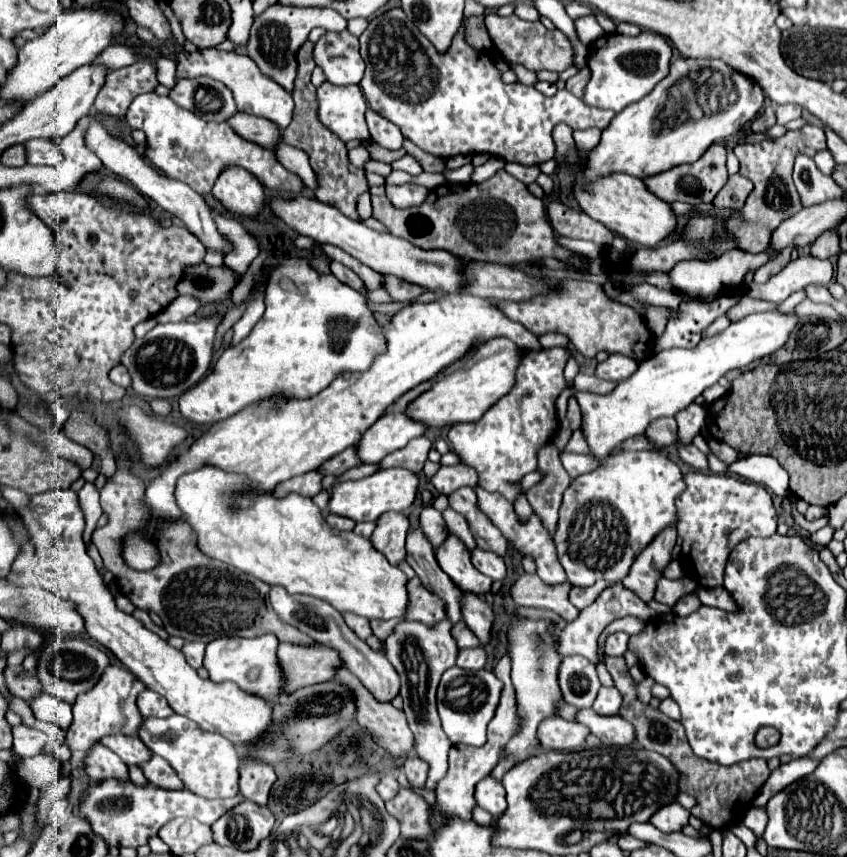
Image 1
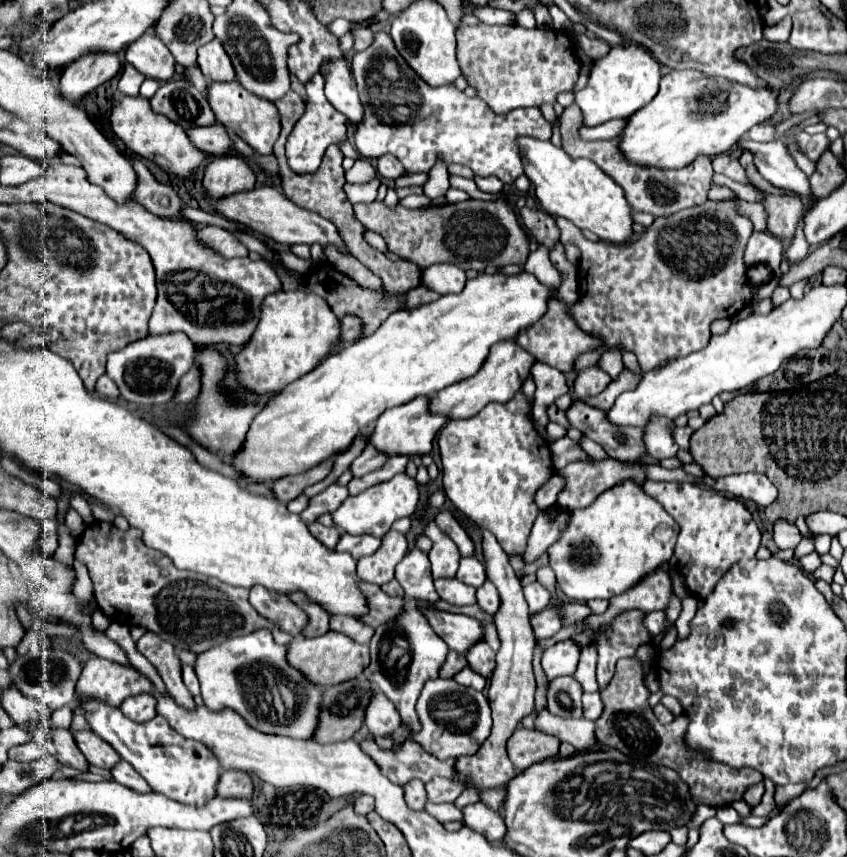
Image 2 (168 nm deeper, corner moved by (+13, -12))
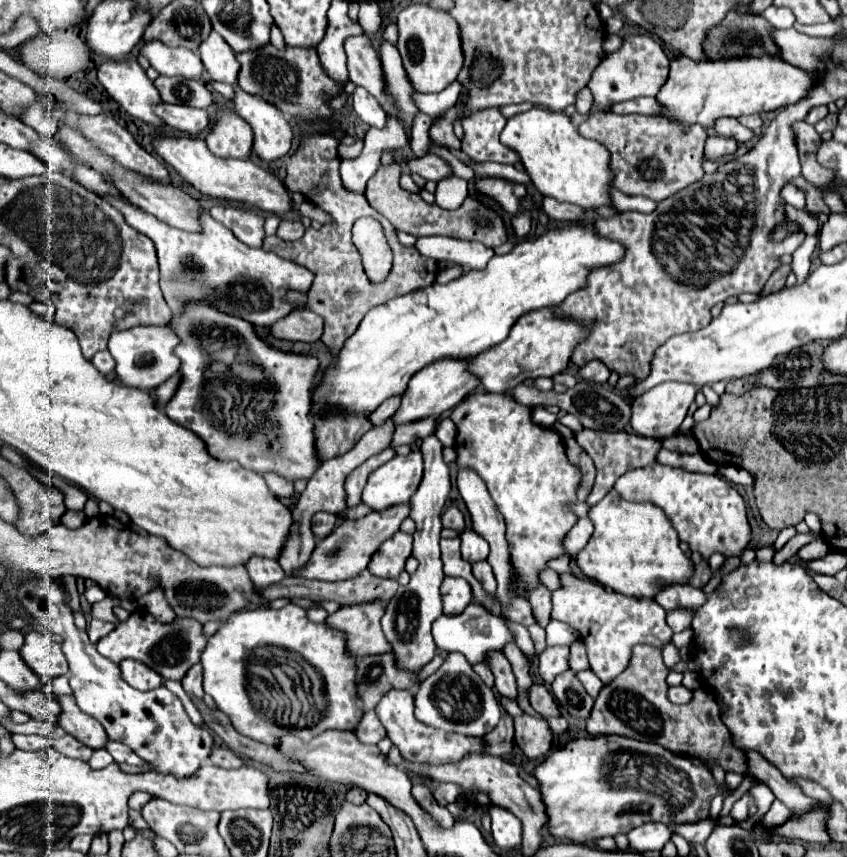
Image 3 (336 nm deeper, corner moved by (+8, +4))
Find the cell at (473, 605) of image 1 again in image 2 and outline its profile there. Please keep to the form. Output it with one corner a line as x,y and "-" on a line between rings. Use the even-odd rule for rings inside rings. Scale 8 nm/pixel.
478,642
476,646
472,646
466,654
466,660
468,666
474,668
474,672
490,680
490,672
494,672
494,652
486,642

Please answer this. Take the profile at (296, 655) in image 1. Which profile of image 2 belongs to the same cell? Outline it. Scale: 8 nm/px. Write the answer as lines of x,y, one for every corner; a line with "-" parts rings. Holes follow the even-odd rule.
326,632
324,636
318,638
302,638
296,636
290,646
288,646
288,662
298,668
308,680
312,680
318,686
330,686
330,684
340,684
342,680
356,678
364,672
366,664
370,662
368,648
364,644
354,642
346,634
340,632

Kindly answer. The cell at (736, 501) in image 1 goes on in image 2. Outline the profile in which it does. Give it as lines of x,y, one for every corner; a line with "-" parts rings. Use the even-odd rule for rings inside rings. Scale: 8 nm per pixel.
646,480
642,490
652,496
680,526
674,556
680,562
680,572
686,576
688,590
694,598
704,600
716,586
716,582
728,572
730,566
740,560
754,558
760,548
760,530
752,520
752,514
736,498
726,498
712,488
692,482
654,482

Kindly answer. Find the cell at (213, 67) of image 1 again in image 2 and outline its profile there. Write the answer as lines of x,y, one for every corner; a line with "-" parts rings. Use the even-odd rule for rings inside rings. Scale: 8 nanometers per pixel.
234,80
234,82
226,82
226,84
210,82
208,102
210,102
216,118
228,130
236,132
258,154
262,154
262,156
272,154
272,146
278,140
278,136
280,136
280,116
278,116
276,106
270,104
270,100
262,100
262,98
254,96
252,92
246,92
246,88
242,88
238,84
238,80

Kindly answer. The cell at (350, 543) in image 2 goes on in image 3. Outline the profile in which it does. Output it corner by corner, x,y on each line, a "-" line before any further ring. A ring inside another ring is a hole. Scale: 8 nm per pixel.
401,504
399,508
387,508
387,512
369,512
367,516
363,516
359,520
345,520
327,538
317,542
317,546
311,554
311,560
295,576
311,578
311,580
327,580
327,582
347,580
351,576
357,576
357,572
367,568
371,554
399,530
403,516
409,516
409,504
-
327,562
333,568
327,568

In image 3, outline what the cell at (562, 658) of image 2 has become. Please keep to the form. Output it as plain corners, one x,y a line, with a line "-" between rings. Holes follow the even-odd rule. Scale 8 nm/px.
547,646
539,654
539,676
551,684
559,672
569,668
569,646

